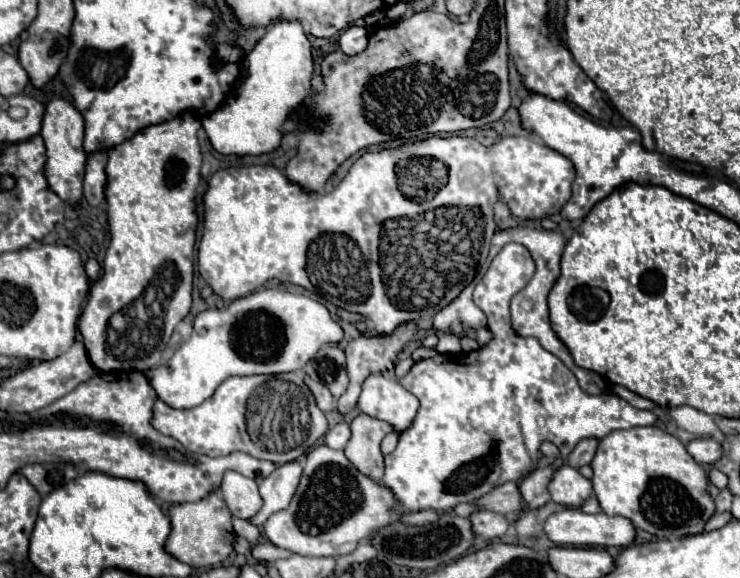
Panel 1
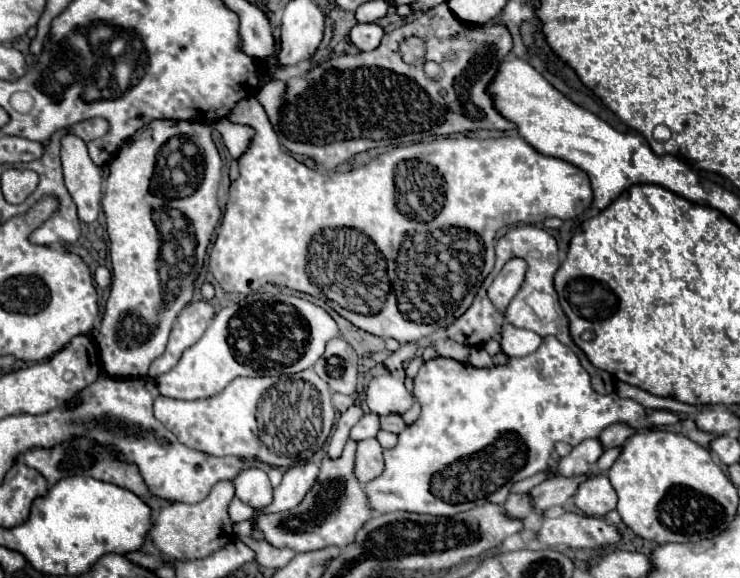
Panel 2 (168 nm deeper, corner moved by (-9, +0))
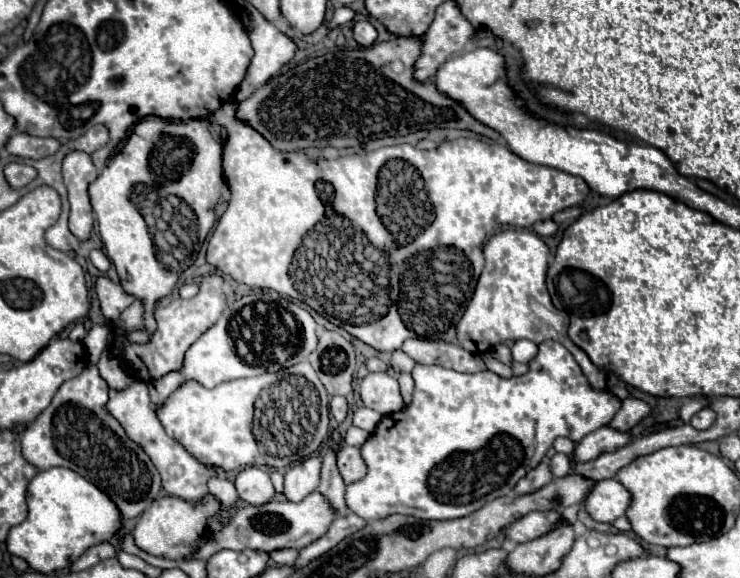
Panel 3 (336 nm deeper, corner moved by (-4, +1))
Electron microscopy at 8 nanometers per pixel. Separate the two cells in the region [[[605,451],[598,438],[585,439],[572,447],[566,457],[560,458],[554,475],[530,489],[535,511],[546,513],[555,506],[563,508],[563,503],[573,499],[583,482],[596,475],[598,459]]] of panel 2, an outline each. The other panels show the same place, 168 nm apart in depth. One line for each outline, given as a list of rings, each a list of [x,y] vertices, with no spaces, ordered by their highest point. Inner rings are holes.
[[[598,438],[585,439],[579,445],[572,447],[566,457],[560,458],[555,473],[564,476],[576,476],[585,472],[594,472],[599,457],[605,451]]]
[[[597,471],[585,472],[576,476],[564,476],[554,473],[552,477],[530,489],[530,495],[534,496],[535,511],[546,513],[552,507],[563,508],[563,503],[573,499],[578,488],[583,482],[587,482]]]

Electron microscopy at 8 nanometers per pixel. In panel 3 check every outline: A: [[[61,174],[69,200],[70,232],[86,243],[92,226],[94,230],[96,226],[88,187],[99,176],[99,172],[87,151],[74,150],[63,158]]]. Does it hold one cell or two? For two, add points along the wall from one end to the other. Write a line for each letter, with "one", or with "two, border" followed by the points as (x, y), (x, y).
A: one

